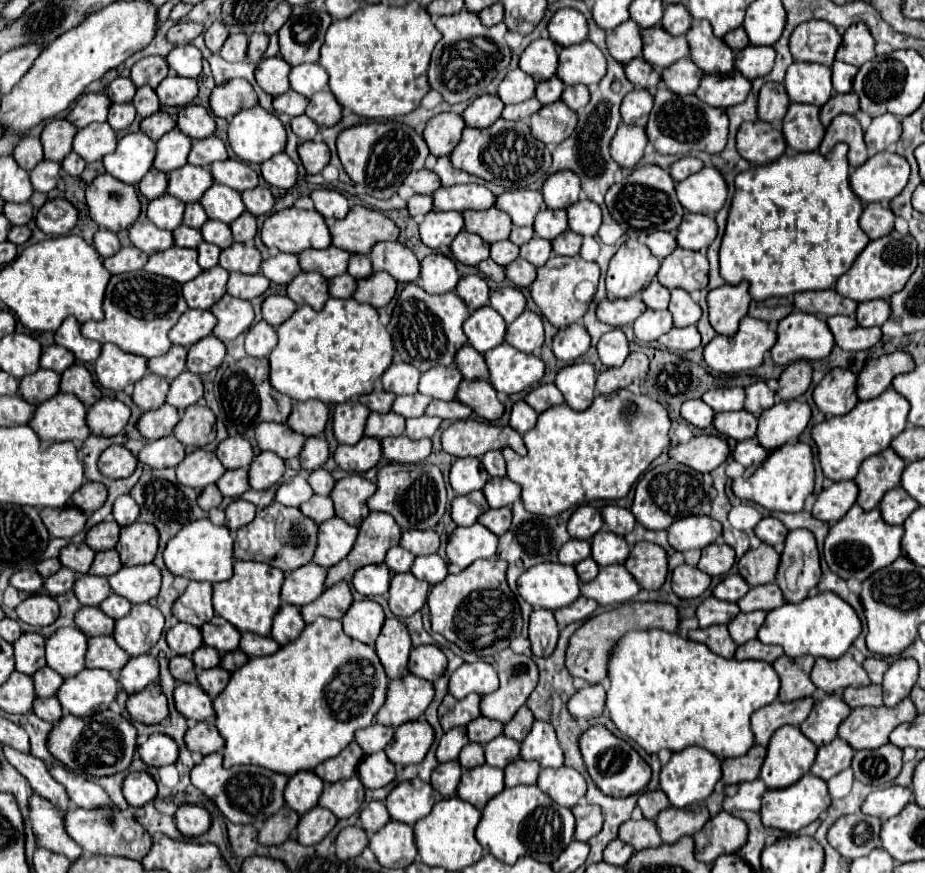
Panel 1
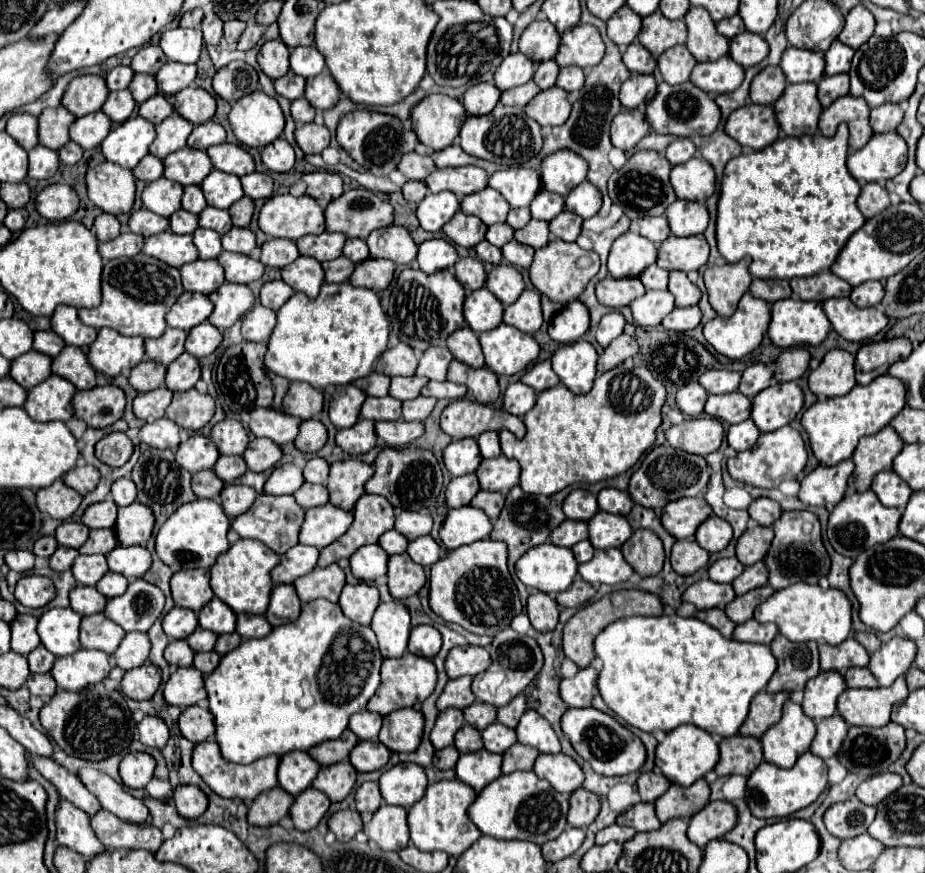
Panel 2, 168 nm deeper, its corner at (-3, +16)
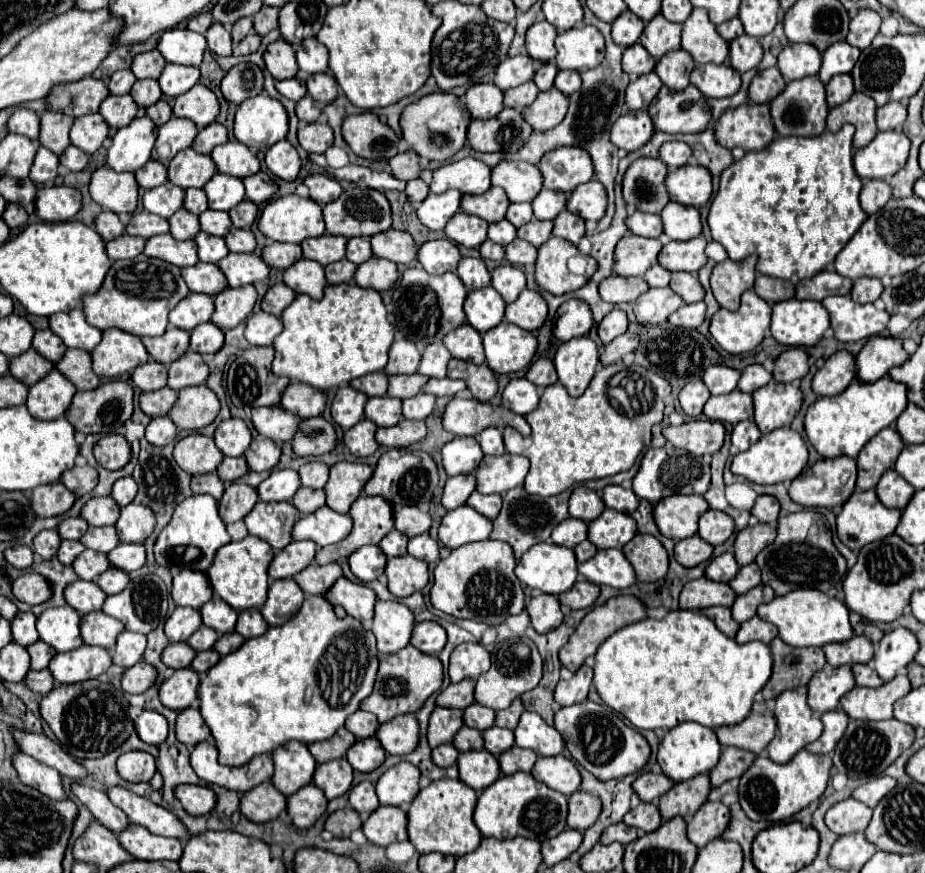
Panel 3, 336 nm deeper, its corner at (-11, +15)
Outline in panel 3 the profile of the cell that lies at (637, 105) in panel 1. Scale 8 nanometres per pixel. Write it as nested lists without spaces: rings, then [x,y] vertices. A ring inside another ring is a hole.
[[[647,73],[647,75],[641,75],[641,77],[633,79],[627,85],[627,91],[625,91],[625,105],[631,111],[647,109],[649,103],[653,101],[653,97],[659,93],[661,85],[663,83],[655,73]]]

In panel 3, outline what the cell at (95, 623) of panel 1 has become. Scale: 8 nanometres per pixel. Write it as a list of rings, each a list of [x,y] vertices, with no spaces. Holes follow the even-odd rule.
[[[77,579],[71,585],[67,585],[63,595],[65,595],[67,605],[71,605],[81,615],[91,613],[91,611],[99,611],[103,607],[105,597],[107,597],[99,589],[97,583],[89,583],[89,581],[83,581],[83,579]]]

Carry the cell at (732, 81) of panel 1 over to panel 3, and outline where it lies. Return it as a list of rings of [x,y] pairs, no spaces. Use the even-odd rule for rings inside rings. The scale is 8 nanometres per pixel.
[[[697,65],[691,71],[691,85],[697,87],[703,97],[731,97],[739,91],[741,79],[735,69],[727,65]]]

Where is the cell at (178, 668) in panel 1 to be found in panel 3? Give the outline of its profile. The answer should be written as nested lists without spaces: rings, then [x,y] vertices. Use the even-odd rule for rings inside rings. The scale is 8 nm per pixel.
[[[169,643],[167,649],[163,649],[161,653],[161,661],[171,669],[189,667],[193,657],[195,657],[195,651],[185,643]]]

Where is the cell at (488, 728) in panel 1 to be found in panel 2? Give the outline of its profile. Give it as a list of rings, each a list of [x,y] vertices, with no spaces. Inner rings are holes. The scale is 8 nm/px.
[[[485,702],[471,704],[469,708],[463,710],[463,714],[465,714],[465,722],[477,730],[485,730],[489,724],[493,724],[497,720],[497,708],[487,706]]]

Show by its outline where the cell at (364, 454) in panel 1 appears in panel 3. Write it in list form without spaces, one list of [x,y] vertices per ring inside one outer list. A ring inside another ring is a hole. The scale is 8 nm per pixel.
[[[363,419],[363,421],[359,421],[355,427],[351,427],[349,431],[345,431],[343,443],[345,443],[345,447],[347,447],[353,455],[357,455],[357,457],[373,455],[375,449],[377,449],[375,431],[377,431],[377,427],[375,427],[369,419]]]

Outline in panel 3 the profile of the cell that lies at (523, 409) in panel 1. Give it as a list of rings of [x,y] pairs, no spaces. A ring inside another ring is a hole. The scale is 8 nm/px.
[[[517,377],[511,379],[509,385],[503,391],[503,403],[505,409],[519,413],[519,415],[527,415],[531,413],[537,405],[539,405],[539,393],[537,387],[527,381],[525,377]]]

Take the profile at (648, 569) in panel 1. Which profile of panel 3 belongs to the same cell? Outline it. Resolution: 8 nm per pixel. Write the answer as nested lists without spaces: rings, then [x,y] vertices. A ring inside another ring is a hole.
[[[637,533],[625,547],[623,553],[627,561],[633,565],[637,581],[651,583],[665,577],[669,567],[669,557],[665,547],[653,535]]]

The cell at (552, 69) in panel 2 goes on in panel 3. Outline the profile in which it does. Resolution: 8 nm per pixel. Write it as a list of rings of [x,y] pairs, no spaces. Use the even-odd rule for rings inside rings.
[[[543,63],[543,65],[537,69],[537,73],[533,75],[533,83],[539,87],[539,91],[547,91],[547,89],[553,87],[555,75],[557,75],[555,63]]]

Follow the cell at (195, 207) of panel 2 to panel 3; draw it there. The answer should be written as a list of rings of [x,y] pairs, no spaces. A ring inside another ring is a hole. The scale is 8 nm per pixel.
[[[187,189],[185,191],[185,205],[187,211],[191,211],[193,215],[201,215],[203,211],[207,211],[207,197],[203,189]]]

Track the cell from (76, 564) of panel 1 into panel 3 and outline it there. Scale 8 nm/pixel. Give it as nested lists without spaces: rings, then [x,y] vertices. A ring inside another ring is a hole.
[[[67,517],[59,523],[57,531],[63,539],[81,539],[81,535],[87,531],[87,521],[83,517]]]

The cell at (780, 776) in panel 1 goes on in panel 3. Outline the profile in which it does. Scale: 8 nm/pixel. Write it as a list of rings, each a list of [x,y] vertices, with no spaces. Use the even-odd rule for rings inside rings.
[[[783,691],[775,699],[773,715],[777,721],[777,733],[769,743],[769,759],[777,763],[787,763],[823,731],[821,717],[809,709],[805,691]]]

